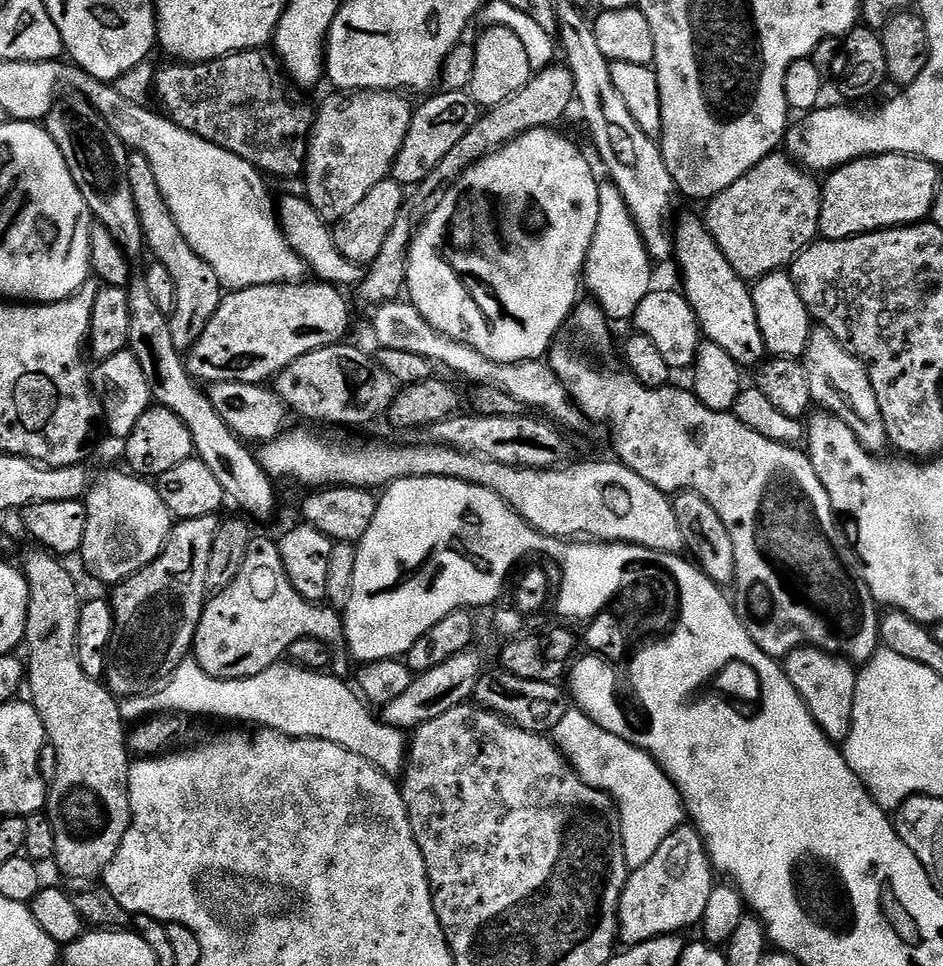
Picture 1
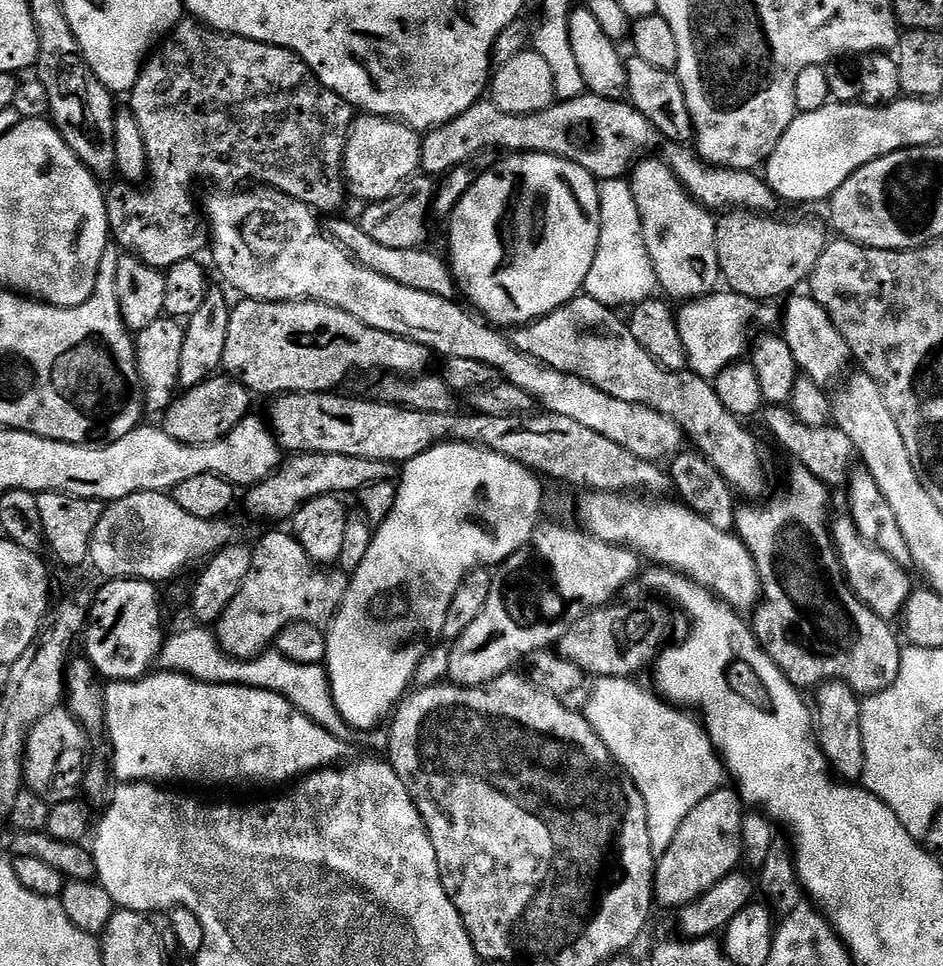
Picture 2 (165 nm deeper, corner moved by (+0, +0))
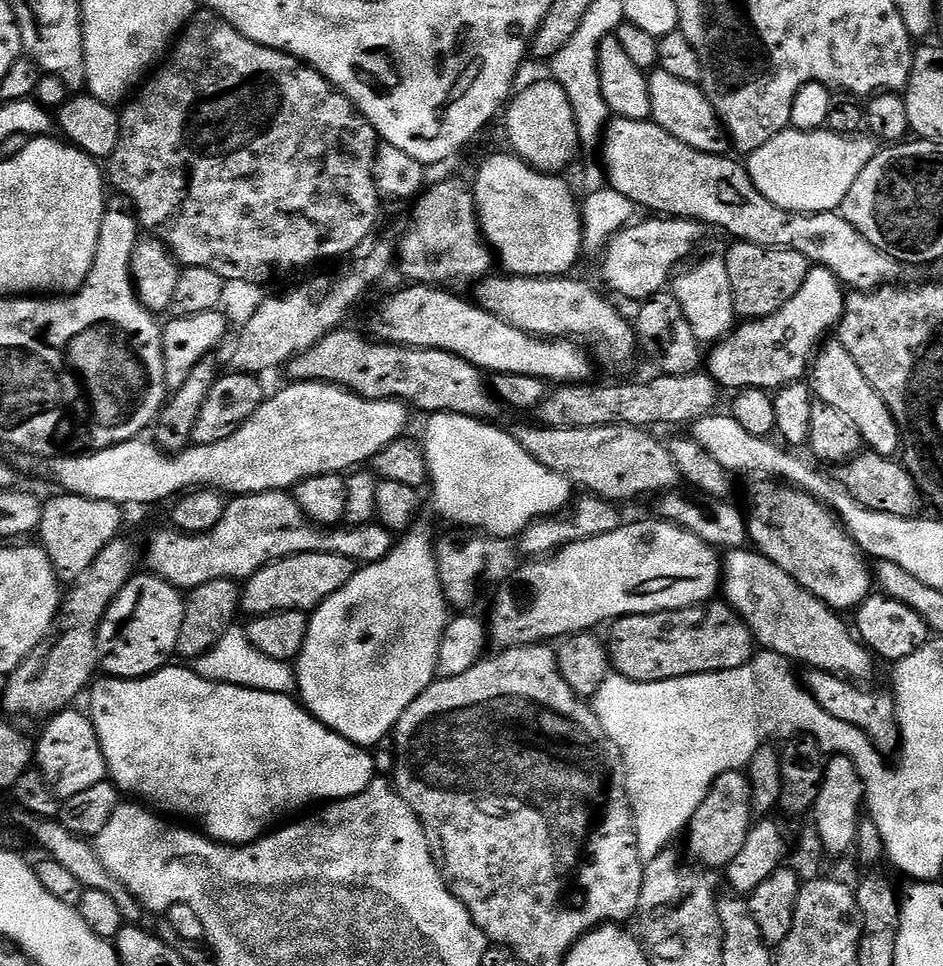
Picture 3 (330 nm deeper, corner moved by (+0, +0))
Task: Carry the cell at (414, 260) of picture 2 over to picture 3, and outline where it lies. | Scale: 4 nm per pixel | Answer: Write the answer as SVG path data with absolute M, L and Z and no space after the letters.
M490 274L475 285L475 303L485 308L494 318L514 326L528 336L569 339L590 349L597 361L614 368L637 359L636 330L608 300L603 300L594 289L580 280L563 276L513 276Z

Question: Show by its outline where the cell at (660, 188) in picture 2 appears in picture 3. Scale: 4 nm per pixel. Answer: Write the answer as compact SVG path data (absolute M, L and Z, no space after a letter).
M718 256L700 260L693 268L687 268L671 281L670 291L678 298L678 306L682 306L682 314L686 314L686 322L690 322L696 341L701 346L715 346L725 340L738 324L730 274L726 274L723 259Z

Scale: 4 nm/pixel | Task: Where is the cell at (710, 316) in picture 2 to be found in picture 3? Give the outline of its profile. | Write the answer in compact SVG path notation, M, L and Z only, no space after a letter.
M819 266L809 267L806 282L802 282L802 290L798 290L798 294L794 294L794 298L790 298L782 310L770 314L764 320L741 323L709 351L712 352L709 356L707 353L707 375L724 390L779 390L788 384L803 381L825 339L823 336L831 328L833 331L844 317L845 299L845 289L833 272Z

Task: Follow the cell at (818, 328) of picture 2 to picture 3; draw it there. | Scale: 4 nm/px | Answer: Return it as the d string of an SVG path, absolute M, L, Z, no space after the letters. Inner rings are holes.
M838 342L825 343L811 373L814 385L814 396L819 403L834 406L841 414L846 414L854 426L858 426L858 434L862 434L865 445L879 456L895 457L902 448L900 427L890 414L886 402L866 382L866 378L858 370L858 366L850 358L850 354ZM824 352L824 353L823 353ZM820 360L820 361L819 361ZM816 368L816 373L815 372ZM816 383L816 384L815 384Z

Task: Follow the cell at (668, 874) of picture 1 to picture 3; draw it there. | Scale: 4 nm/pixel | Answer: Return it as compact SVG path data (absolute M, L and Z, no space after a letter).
M731 772L722 774L712 784L708 797L698 806L692 820L688 823L686 837L688 836L688 852L700 864L708 868L725 866L738 855L742 845L746 842L746 834L754 817L751 813L750 788L744 772Z

